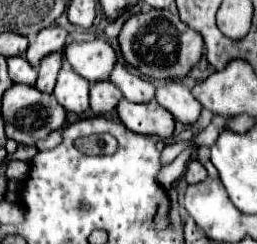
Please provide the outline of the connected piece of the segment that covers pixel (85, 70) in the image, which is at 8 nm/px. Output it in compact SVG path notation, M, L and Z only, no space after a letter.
M102 38L90 42L70 42L64 50L64 56L88 82L108 80L116 64L114 48Z

